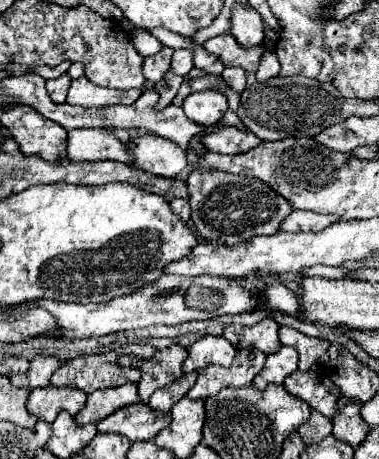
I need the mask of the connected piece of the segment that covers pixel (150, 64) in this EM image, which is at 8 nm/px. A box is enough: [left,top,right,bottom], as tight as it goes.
[142,46,172,84]

